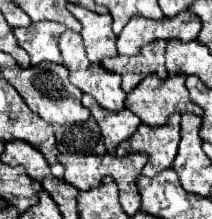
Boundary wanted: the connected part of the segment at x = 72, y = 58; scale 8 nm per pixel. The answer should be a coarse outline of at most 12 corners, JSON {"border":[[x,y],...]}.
{"border":[[80,33],[60,37],[64,67],[106,111],[124,109],[120,77],[88,61]]}

